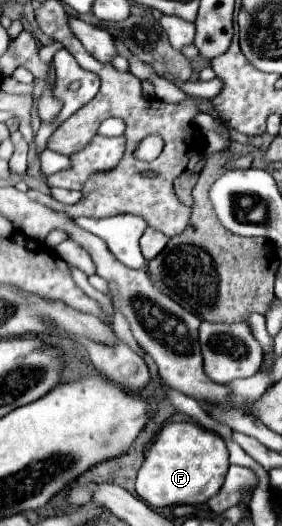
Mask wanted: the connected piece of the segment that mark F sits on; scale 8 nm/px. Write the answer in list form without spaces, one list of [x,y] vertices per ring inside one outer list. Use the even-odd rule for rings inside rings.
[[[171,422],[149,448],[139,468],[135,490],[141,500],[155,508],[177,504],[203,504],[221,490],[229,468],[229,454],[219,434],[197,426],[195,422]]]

